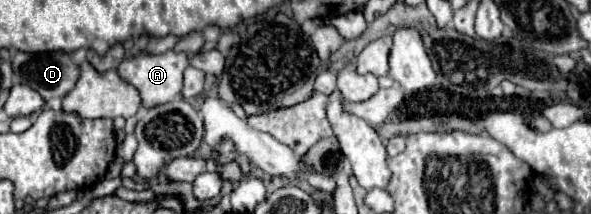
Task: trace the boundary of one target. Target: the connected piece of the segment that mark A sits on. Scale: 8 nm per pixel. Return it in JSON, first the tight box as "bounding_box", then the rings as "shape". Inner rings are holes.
{"bounding_box":[119,51,189,107],"shape":[[[139,51],[137,55],[123,59],[119,65],[119,75],[125,81],[131,81],[143,99],[143,107],[151,107],[151,105],[159,105],[159,103],[167,103],[173,101],[183,87],[183,71],[189,65],[187,53],[175,53],[175,51],[165,51],[159,55],[147,53],[147,51]]]}

